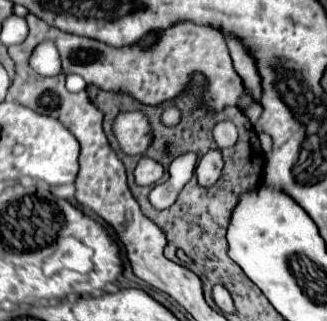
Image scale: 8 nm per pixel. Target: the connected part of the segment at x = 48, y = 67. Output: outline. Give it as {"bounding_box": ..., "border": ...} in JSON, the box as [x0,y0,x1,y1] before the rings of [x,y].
{"bounding_box":[28,41,60,75],"border":[[[44,41],[42,45],[38,43],[32,53],[34,55],[28,59],[28,65],[34,67],[32,71],[36,71],[38,75],[58,75],[60,57],[58,57],[58,49],[52,41]]]}

